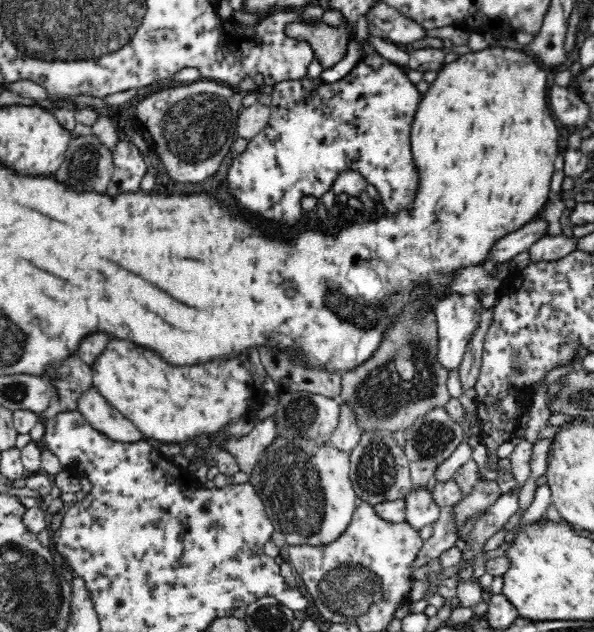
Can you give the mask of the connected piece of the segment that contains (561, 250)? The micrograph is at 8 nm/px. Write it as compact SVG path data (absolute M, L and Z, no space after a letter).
M562 233L555 236L546 235L529 245L527 249L530 257L529 264L538 261L558 261L577 249L576 242L575 236L569 237Z

